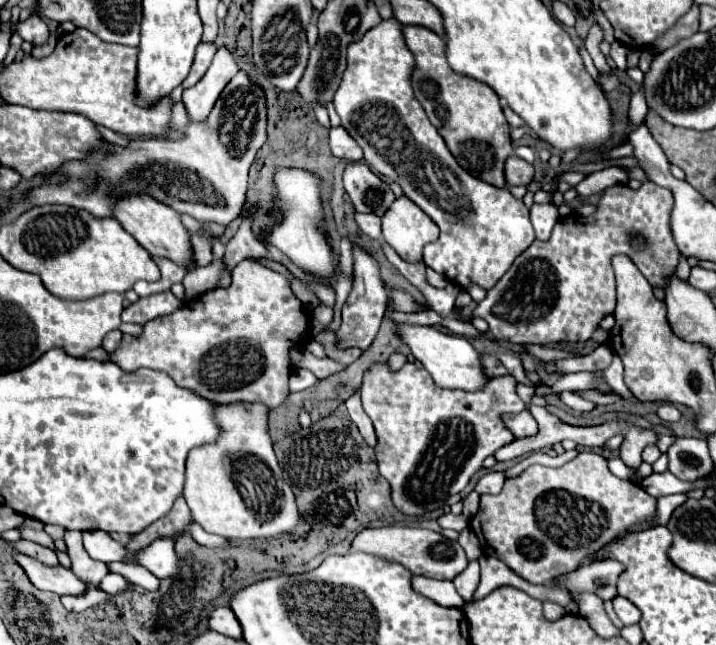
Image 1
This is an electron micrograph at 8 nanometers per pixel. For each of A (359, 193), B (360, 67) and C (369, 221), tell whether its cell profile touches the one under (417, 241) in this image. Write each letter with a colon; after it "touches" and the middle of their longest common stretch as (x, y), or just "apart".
A: touches (388, 207)
B: touches (430, 218)
C: touches (381, 228)

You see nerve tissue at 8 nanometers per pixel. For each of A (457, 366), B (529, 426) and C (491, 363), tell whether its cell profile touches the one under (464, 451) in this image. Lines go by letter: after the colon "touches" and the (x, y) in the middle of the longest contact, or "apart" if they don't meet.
A: touches (449, 388)
B: touches (507, 425)
C: touches (499, 376)

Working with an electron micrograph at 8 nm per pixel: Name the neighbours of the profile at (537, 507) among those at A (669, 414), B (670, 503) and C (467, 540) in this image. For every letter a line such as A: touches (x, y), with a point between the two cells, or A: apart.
A: apart
B: touches (656, 512)
C: touches (478, 539)

